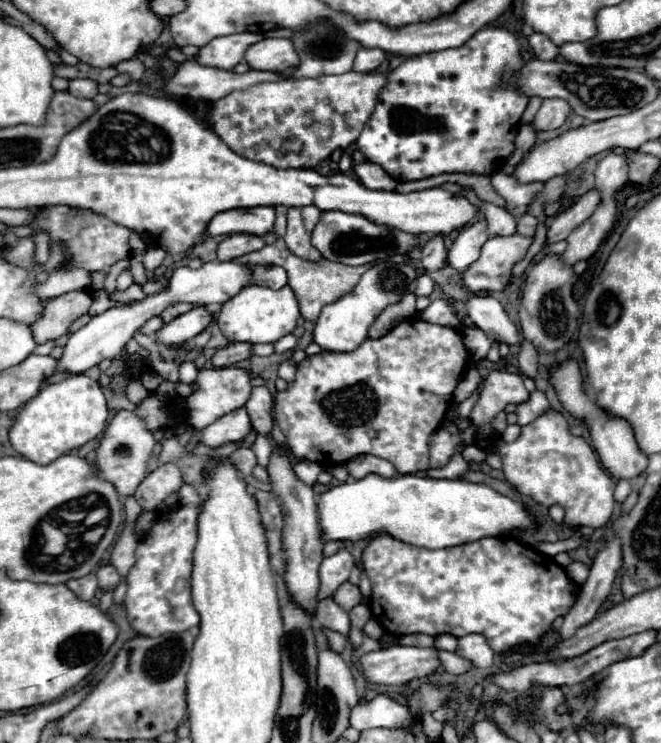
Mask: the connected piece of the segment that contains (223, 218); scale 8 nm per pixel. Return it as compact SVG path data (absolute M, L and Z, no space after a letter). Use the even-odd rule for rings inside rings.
M255 207L255 209L231 209L227 213L219 213L219 217L211 219L207 227L207 235L231 235L231 233L249 233L249 235L265 235L273 231L275 207Z

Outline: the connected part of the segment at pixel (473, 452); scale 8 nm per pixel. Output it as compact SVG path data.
M473 444L467 446L462 455L467 462L481 462L486 459L486 451Z

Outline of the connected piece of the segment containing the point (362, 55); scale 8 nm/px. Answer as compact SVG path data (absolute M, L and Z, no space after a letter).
M359 49L353 69L369 73L369 71L375 71L377 67L381 67L383 61L385 61L385 53L381 49Z

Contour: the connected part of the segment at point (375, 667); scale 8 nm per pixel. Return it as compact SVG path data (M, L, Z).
M393 645L387 649L371 651L359 659L365 679L375 685L405 685L415 677L425 677L441 667L435 647L403 647Z

